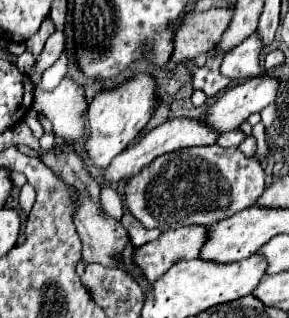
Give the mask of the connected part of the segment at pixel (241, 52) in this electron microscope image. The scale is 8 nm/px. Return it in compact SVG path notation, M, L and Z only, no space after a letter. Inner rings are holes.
M250 34L240 46L232 48L220 66L220 72L236 82L260 76L264 70L260 70L260 56L264 50L264 42L260 40L260 34Z

